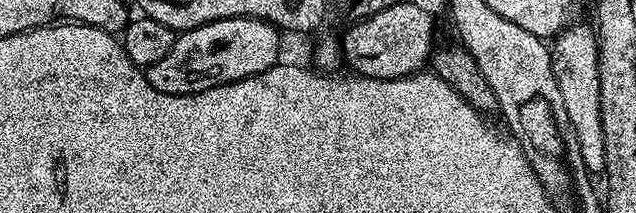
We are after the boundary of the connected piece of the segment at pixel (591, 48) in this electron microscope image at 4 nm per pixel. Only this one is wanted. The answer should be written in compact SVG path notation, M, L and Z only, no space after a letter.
M571 23L552 40L554 77L564 94L564 110L568 110L568 122L576 130L576 142L580 142L580 158L591 174L606 170L604 158L604 134L600 118L600 70L598 69L598 37L595 29L586 24Z

